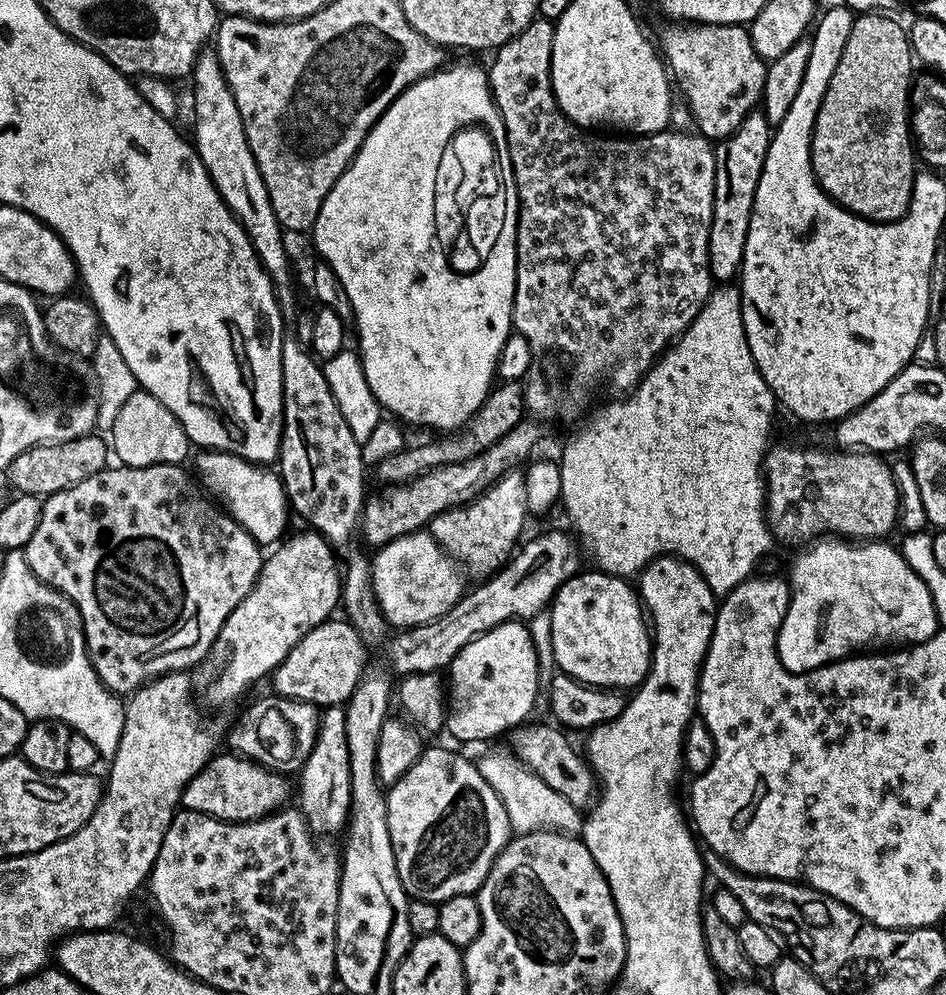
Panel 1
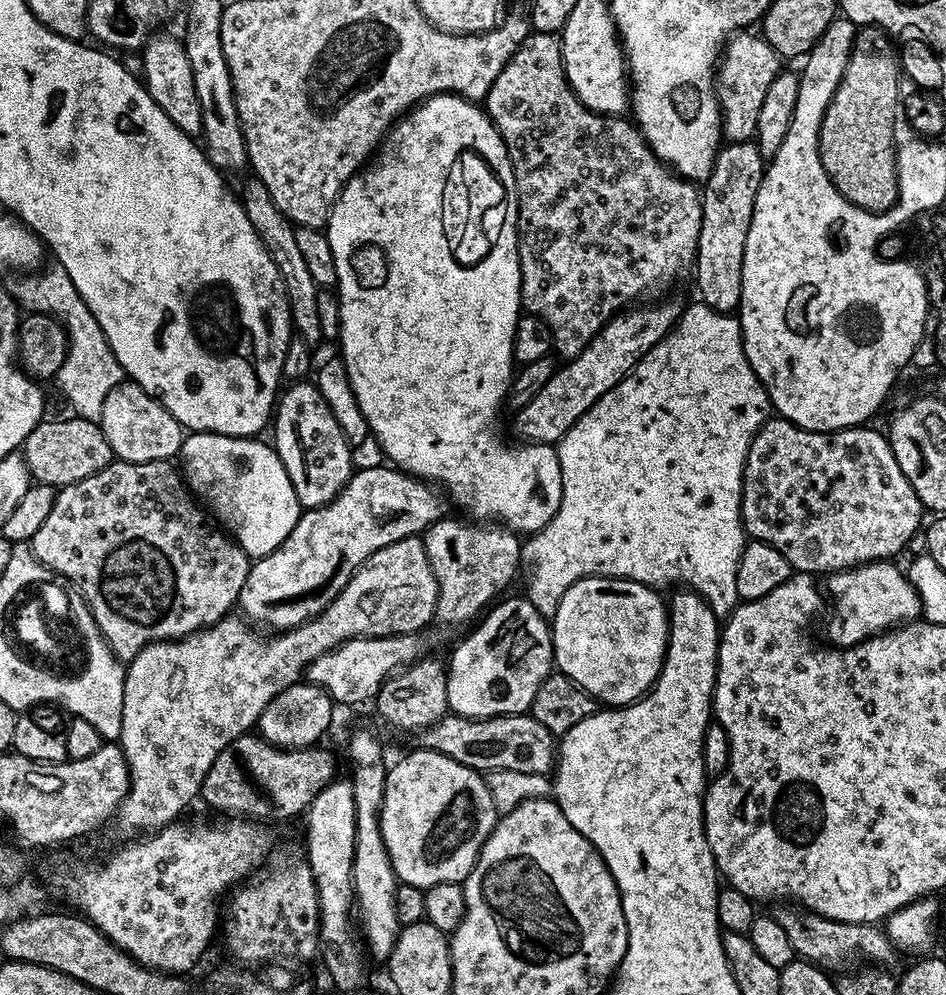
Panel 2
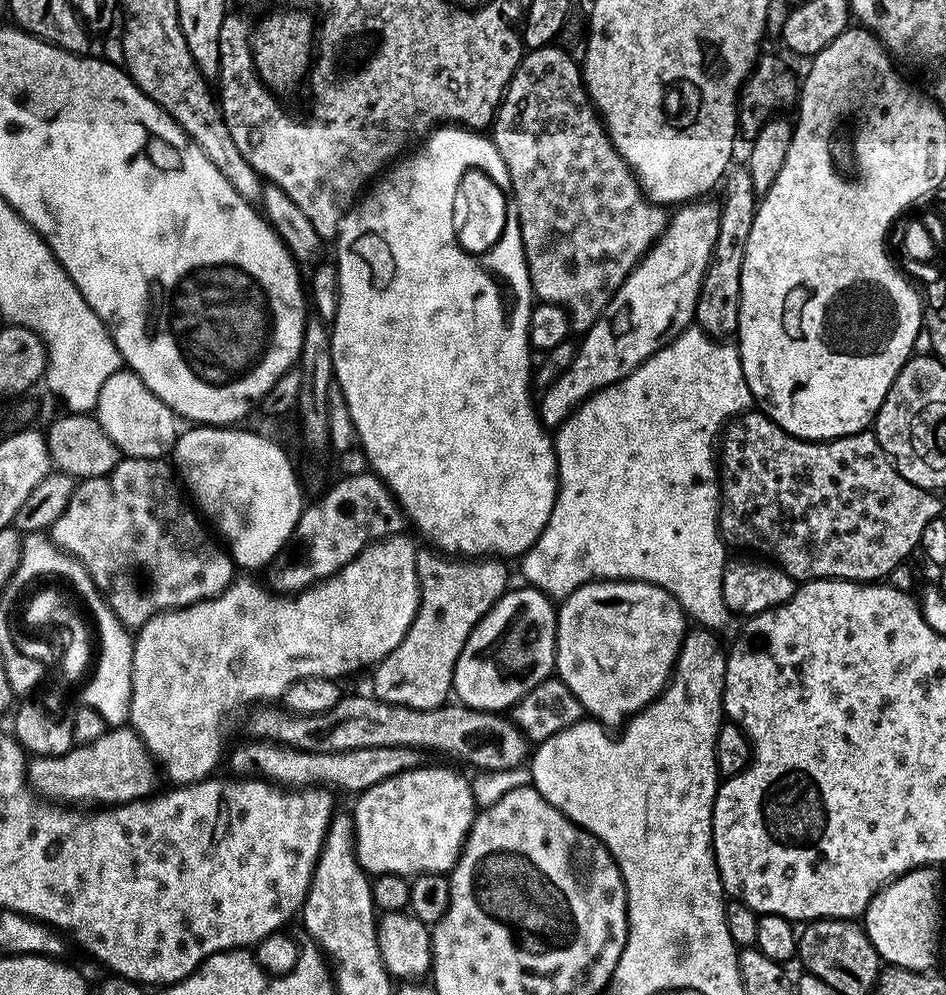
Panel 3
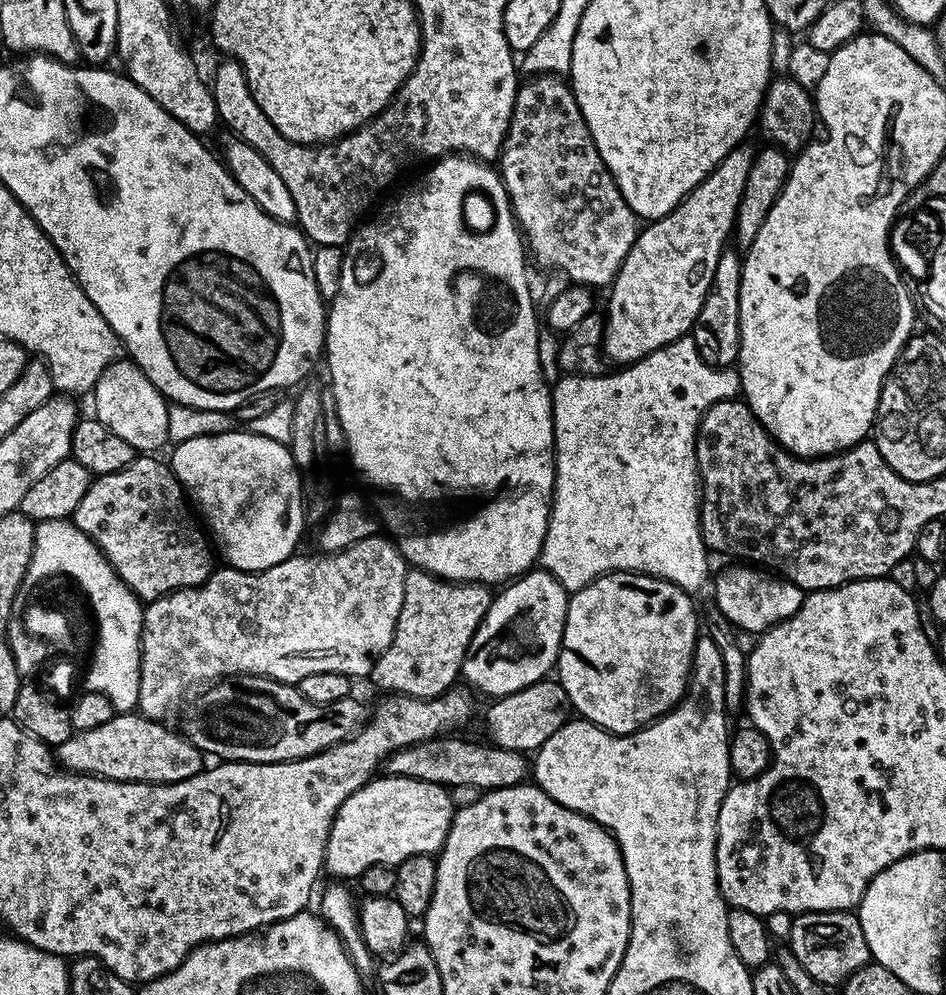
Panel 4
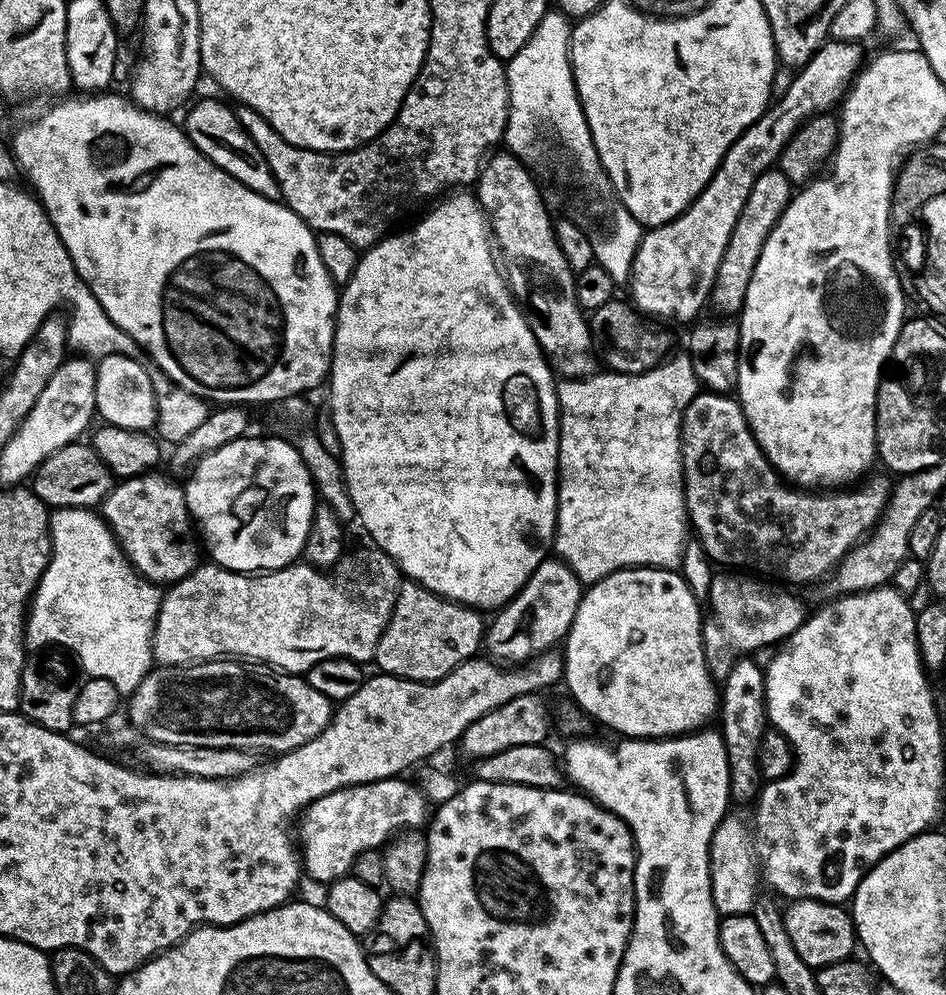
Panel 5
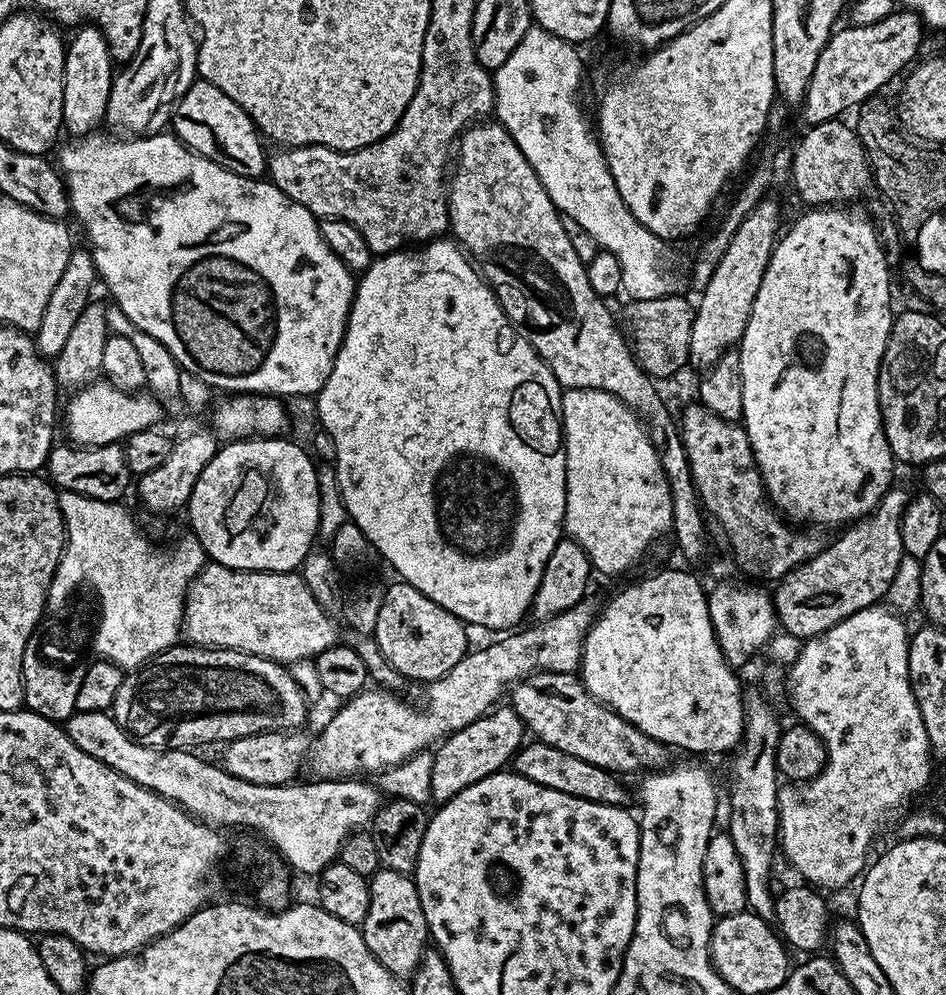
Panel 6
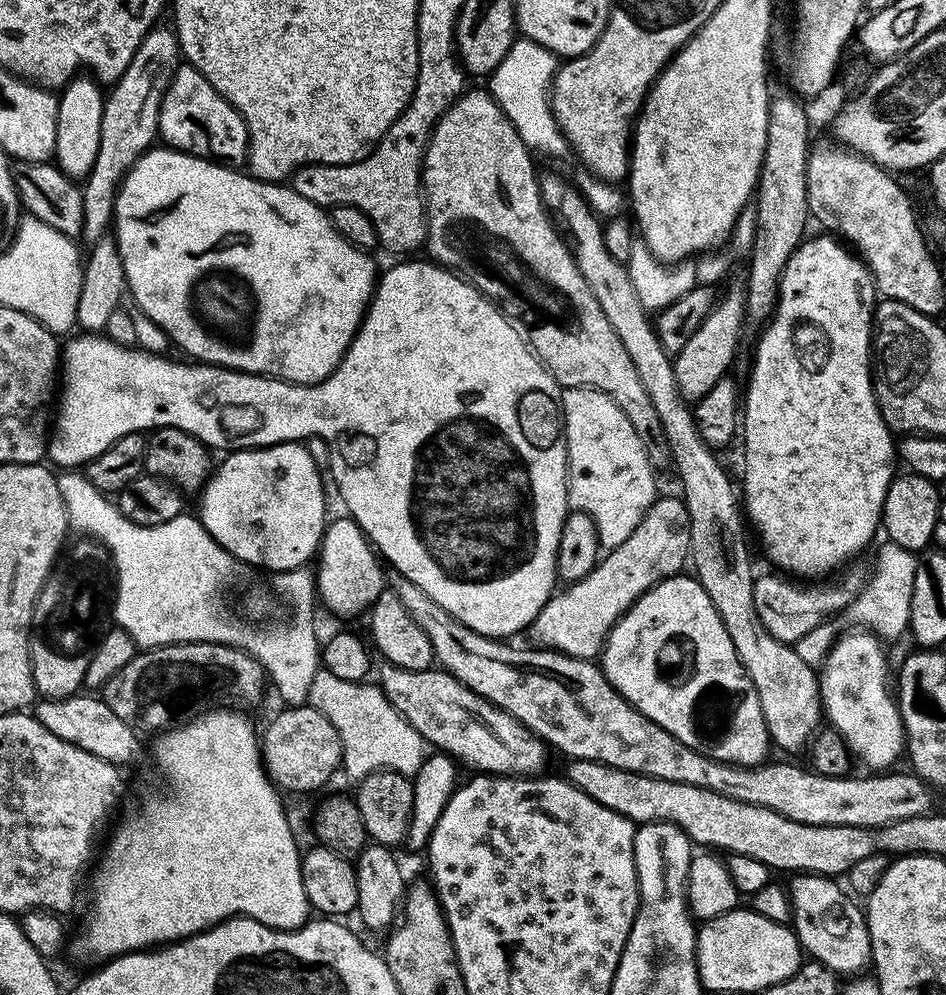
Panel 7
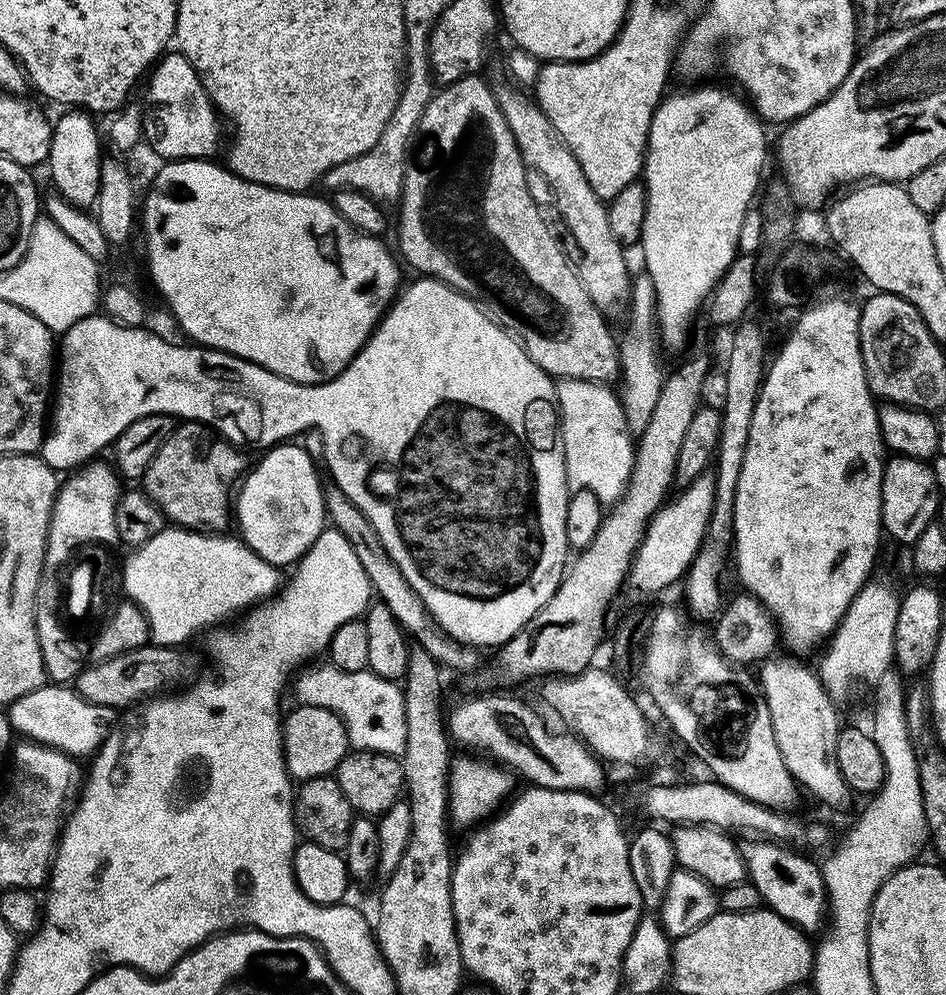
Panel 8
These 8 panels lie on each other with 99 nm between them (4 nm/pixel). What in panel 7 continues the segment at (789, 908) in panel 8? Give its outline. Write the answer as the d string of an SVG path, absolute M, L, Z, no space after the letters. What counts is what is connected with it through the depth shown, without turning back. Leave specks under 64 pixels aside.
M812 872L796 874L787 881L788 897L792 903L790 927L800 940L801 949L808 952L817 964L825 964L831 972L841 977L855 977L864 967L872 964L872 939L868 933L868 922L865 913L839 888L837 881L830 876L816 876Z

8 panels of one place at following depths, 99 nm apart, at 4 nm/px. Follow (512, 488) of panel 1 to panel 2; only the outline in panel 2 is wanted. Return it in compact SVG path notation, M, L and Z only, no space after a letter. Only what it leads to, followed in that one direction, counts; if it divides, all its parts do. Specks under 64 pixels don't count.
M436 520L422 533L426 558L438 582L435 619L444 624L468 624L477 615L476 620L493 601L508 592L516 572L518 576L522 568L522 540L517 533L488 522L464 520Z

